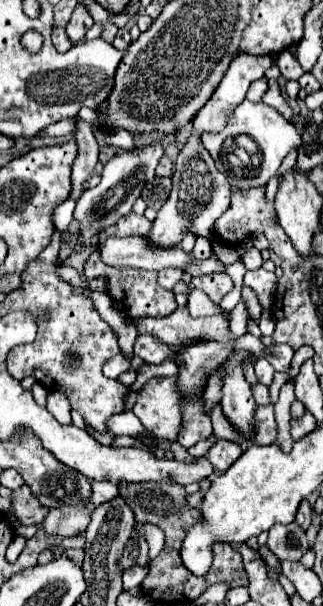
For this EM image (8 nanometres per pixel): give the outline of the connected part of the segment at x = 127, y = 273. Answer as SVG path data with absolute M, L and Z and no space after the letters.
M98 251L92 253L92 257L88 259L84 273L88 279L96 279L96 277L106 277L108 281L108 291L110 297L116 299L118 303L128 307L128 317L132 319L142 319L142 317L166 317L176 309L176 301L174 301L174 293L162 289L156 281L156 271L127 268L116 269L114 266L104 265Z

